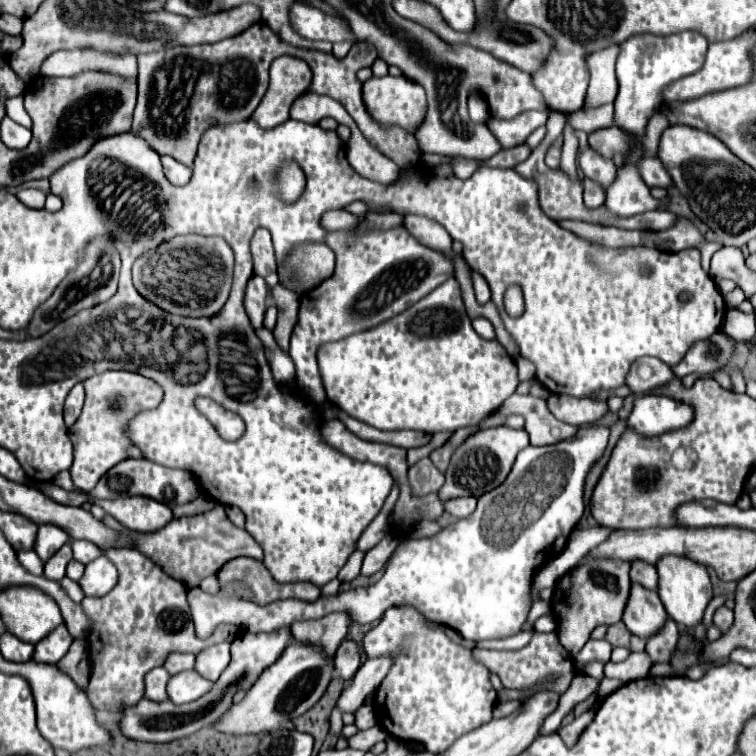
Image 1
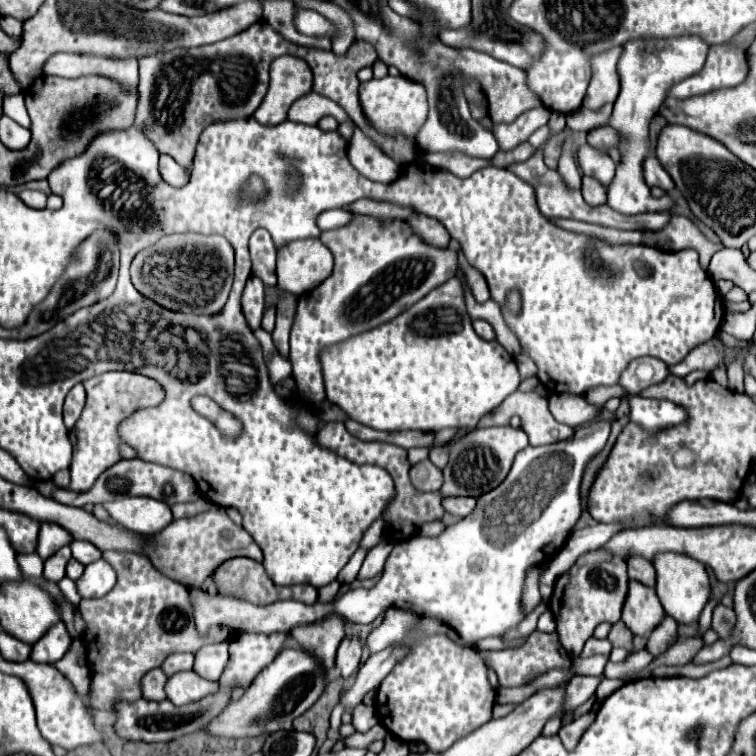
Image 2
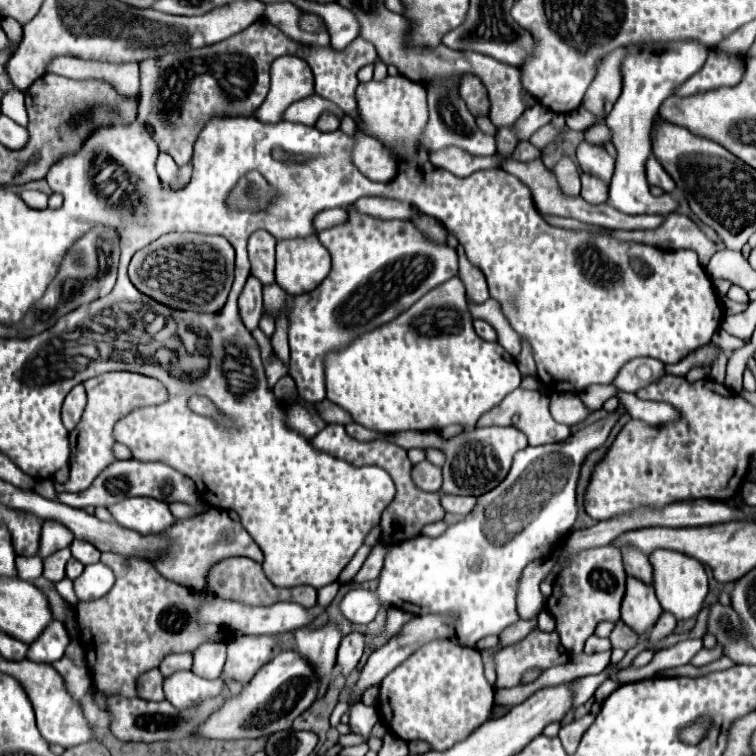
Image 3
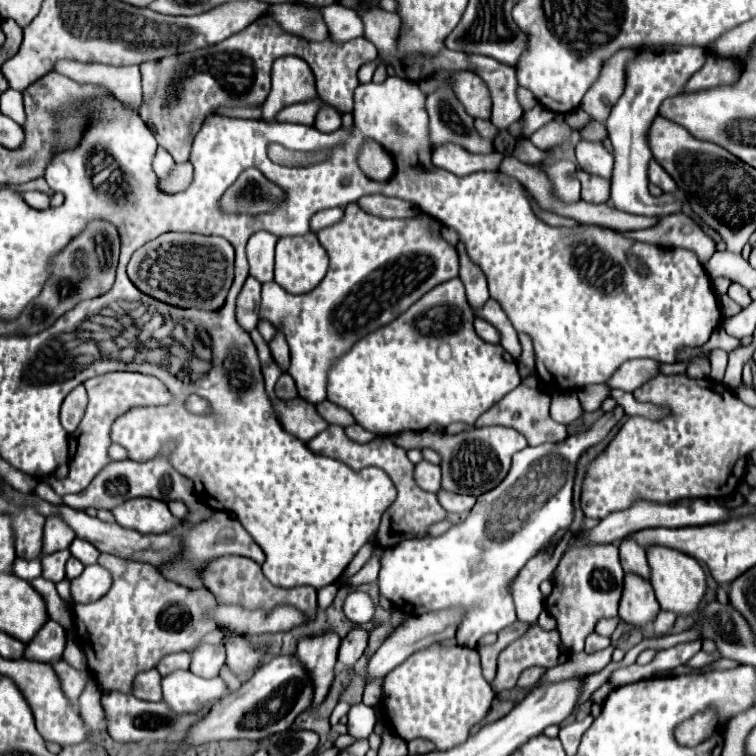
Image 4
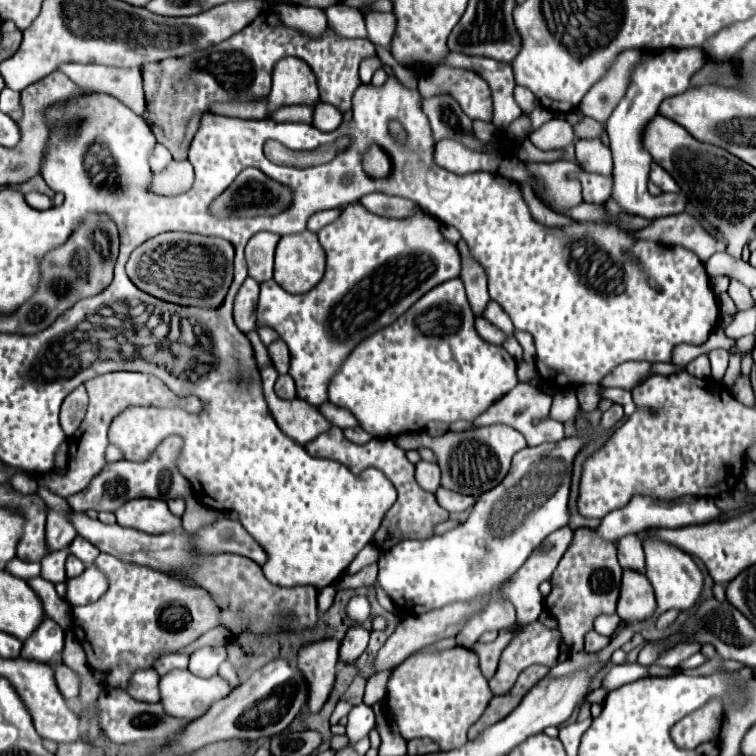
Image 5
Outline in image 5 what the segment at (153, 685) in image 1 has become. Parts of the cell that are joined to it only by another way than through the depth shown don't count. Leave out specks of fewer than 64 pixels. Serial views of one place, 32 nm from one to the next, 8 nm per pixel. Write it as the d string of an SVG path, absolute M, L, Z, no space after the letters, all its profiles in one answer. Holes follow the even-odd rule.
M154 668L140 670L140 672L136 672L136 676L132 676L132 684L128 686L128 694L136 700L160 702L158 682L160 682L160 676Z

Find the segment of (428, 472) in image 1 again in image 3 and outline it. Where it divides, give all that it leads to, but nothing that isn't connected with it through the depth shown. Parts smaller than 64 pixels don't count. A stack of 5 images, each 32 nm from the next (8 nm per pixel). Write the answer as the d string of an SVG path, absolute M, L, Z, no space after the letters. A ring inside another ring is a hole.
M424 460L412 468L412 480L420 490L434 492L434 490L440 490L440 486L442 486L442 472L440 472L440 468L436 468L428 460ZM422 466L426 466L426 468L422 468Z

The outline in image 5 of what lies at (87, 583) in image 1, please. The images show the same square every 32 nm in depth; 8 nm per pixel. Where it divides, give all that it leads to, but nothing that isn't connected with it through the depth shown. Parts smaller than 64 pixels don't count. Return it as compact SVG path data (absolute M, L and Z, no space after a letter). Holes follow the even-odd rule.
M88 566L80 576L68 580L66 600L72 606L96 602L108 590L108 578L98 566Z

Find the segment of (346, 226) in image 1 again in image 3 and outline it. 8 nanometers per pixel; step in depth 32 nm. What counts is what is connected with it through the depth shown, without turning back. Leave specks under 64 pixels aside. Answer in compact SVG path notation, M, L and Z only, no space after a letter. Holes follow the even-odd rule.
M342 208L336 210L324 210L320 216L316 216L316 230L328 230L332 226L338 226L348 220L348 212Z

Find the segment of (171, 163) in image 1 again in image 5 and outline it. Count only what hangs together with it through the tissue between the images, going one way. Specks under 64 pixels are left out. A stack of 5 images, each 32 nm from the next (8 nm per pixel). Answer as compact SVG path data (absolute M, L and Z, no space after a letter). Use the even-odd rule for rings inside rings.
M156 144L154 152L152 152L152 156L150 156L150 166L152 166L152 170L154 170L154 172L162 172L162 170L166 170L166 166L168 166L170 162L172 162L170 152L168 152L162 144Z

